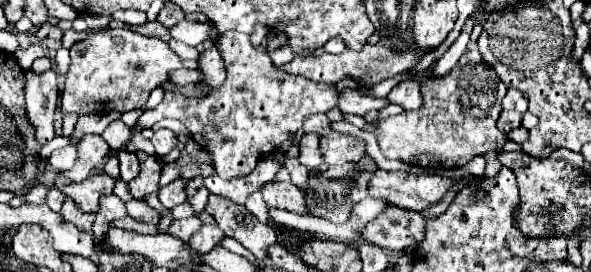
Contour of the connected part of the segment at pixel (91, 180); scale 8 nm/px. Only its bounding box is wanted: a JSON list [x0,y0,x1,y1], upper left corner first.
[56,174,116,212]

